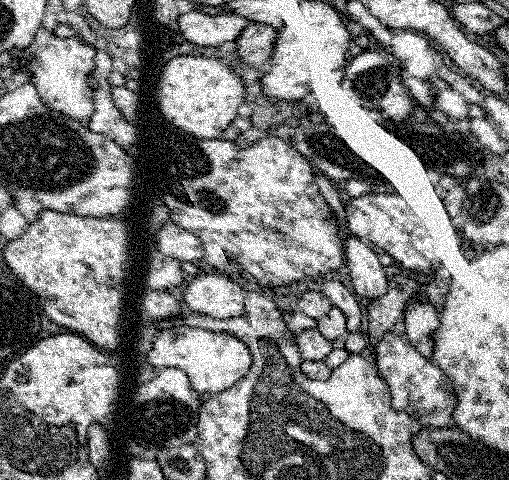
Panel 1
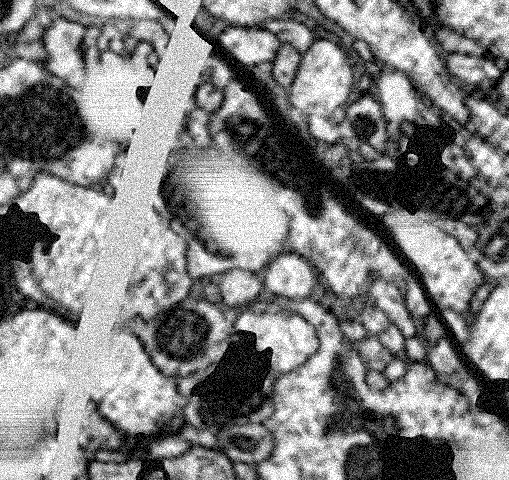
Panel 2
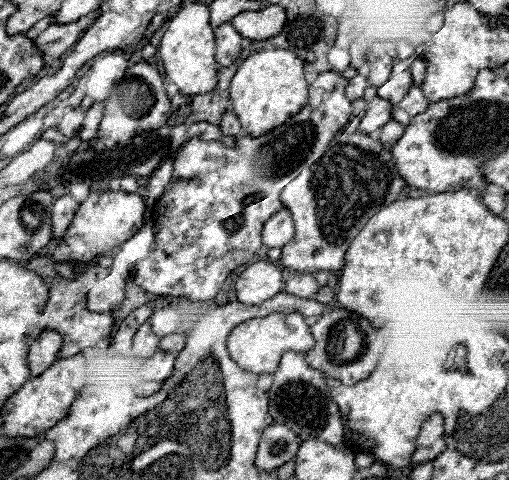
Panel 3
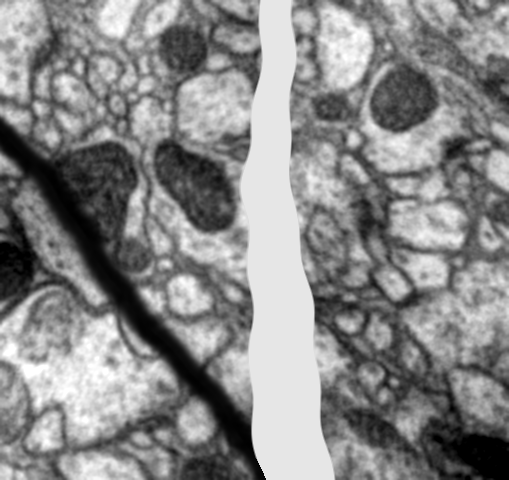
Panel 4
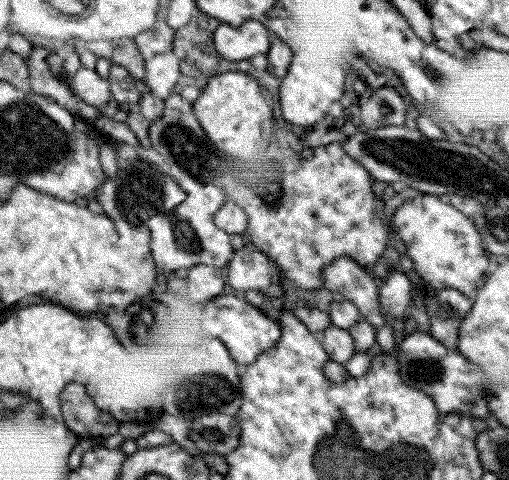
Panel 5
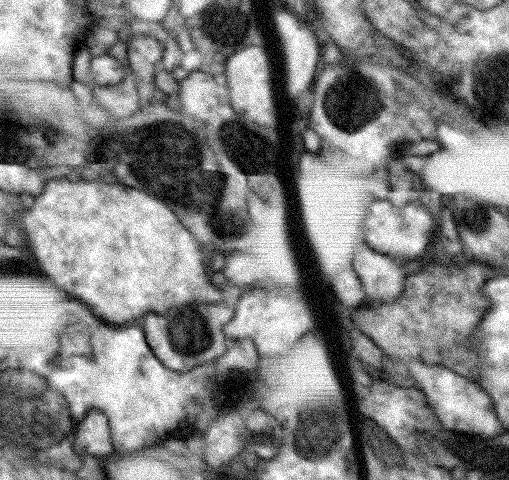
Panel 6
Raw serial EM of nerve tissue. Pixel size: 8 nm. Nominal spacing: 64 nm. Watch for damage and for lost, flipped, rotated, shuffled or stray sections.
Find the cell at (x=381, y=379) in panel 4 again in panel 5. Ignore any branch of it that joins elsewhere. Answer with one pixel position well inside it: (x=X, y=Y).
(x=337, y=342)

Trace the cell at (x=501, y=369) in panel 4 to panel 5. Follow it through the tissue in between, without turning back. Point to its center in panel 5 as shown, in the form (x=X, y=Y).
(x=446, y=309)

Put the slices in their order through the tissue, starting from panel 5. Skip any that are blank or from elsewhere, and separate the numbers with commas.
5, 2, 1, 3, 6, 4

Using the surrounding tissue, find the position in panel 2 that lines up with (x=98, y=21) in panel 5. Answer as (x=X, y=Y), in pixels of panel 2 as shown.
(x=124, y=2)

